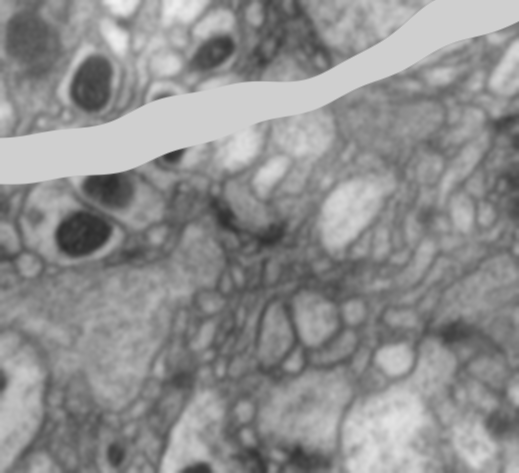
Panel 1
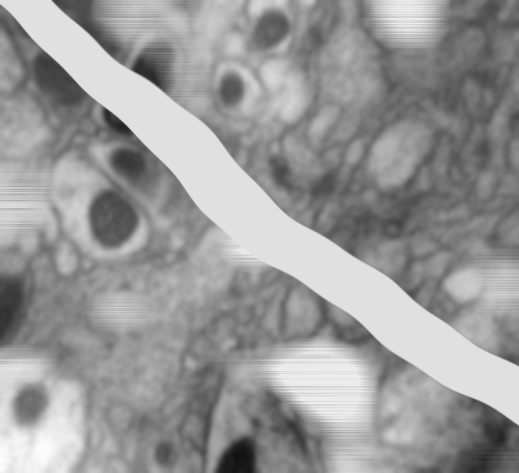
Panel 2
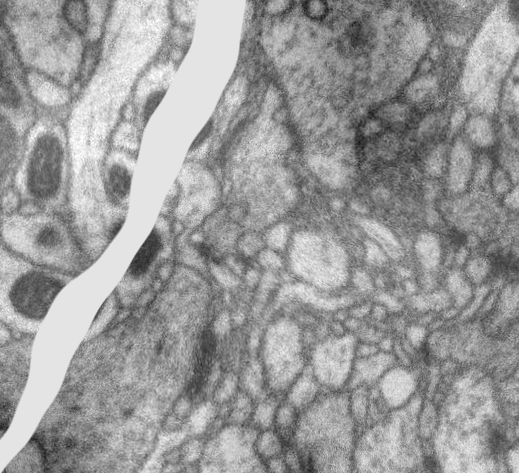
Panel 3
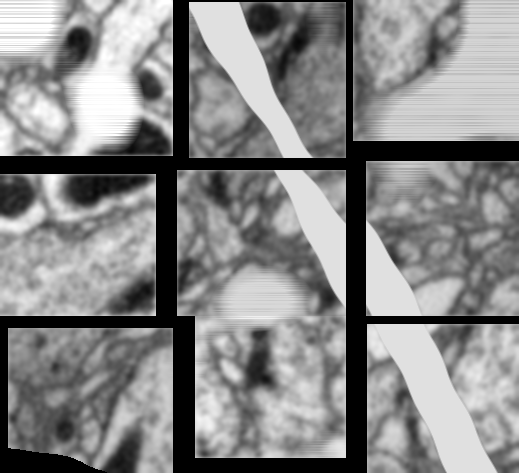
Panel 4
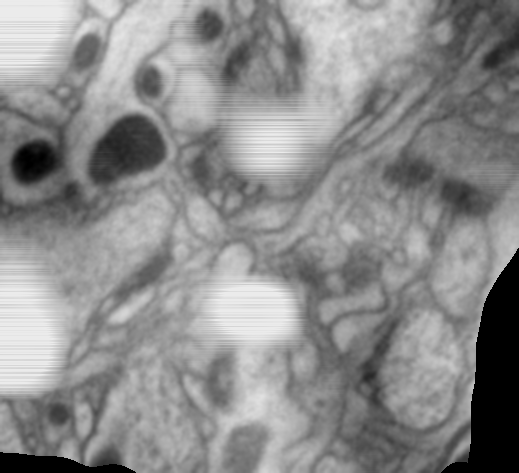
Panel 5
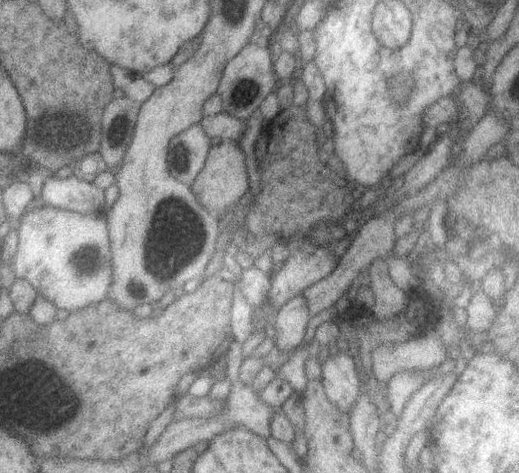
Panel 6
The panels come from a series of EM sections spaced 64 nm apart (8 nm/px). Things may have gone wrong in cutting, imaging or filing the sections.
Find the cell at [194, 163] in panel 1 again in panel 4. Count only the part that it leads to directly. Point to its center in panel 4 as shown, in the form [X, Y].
[155, 87]

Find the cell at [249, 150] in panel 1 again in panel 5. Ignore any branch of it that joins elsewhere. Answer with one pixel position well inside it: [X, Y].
[196, 108]

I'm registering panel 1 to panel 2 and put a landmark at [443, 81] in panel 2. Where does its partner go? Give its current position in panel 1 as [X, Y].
[396, 145]

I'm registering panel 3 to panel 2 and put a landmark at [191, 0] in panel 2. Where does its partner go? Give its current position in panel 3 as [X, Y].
[75, 90]

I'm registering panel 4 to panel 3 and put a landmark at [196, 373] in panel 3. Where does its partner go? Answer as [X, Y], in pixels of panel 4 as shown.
[131, 295]

